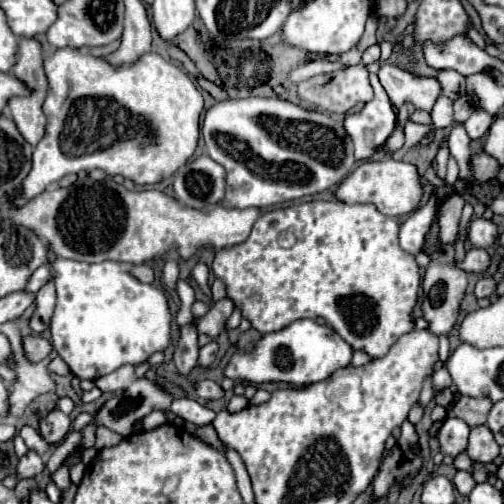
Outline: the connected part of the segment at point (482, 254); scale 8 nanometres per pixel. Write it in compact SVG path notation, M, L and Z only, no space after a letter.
M470 249L466 253L466 259L458 263L458 267L462 267L464 271L472 271L472 273L484 273L488 265L490 265L490 255L484 249Z

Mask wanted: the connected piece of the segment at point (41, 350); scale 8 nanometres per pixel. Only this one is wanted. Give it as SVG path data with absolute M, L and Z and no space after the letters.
M28 335L28 337L24 337L22 345L24 345L24 353L26 353L28 361L42 361L52 351L52 345L46 339L42 339L42 337Z

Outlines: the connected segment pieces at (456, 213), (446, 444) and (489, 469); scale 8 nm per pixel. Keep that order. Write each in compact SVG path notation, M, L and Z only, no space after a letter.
M458 193L450 195L444 203L440 203L440 207L438 207L440 241L454 243L456 233L458 233L458 221L462 215L462 207L464 207L464 197Z
M446 417L438 431L440 451L452 457L460 455L468 445L468 435L470 435L470 427L466 425L466 421L458 417Z
M474 463L470 473L476 483L484 483L484 481L488 481L490 475L496 475L496 471L498 471L496 463Z

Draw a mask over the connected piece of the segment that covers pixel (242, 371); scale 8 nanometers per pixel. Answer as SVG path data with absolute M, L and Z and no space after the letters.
M298 319L292 325L264 335L252 353L236 353L228 367L226 377L246 379L250 383L284 381L292 385L310 385L328 379L334 371L348 367L352 361L352 347L328 325L320 325L312 319Z

